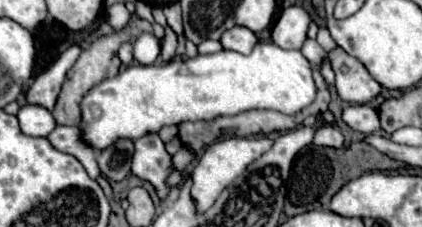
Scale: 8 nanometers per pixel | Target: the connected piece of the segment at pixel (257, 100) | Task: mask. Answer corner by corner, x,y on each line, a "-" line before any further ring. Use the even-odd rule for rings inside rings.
256,43
252,53
242,55
234,51
218,51
212,55
196,55
172,59
164,65
128,65
122,67
116,77
104,79
92,87
82,99
82,127
80,139
98,151
112,147
118,139
136,141
148,133
158,133
166,125
178,125
184,121
214,119
220,115
238,115
250,109
272,109
286,115
298,113
310,105
316,97
316,87
312,81
310,61
300,51
286,51
274,43

